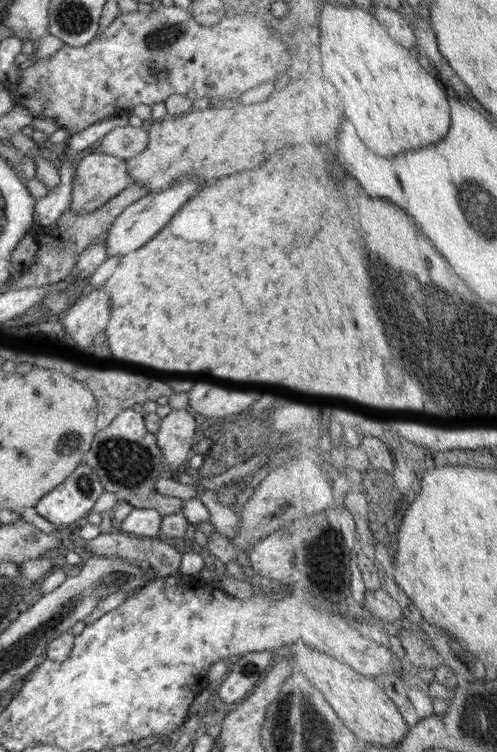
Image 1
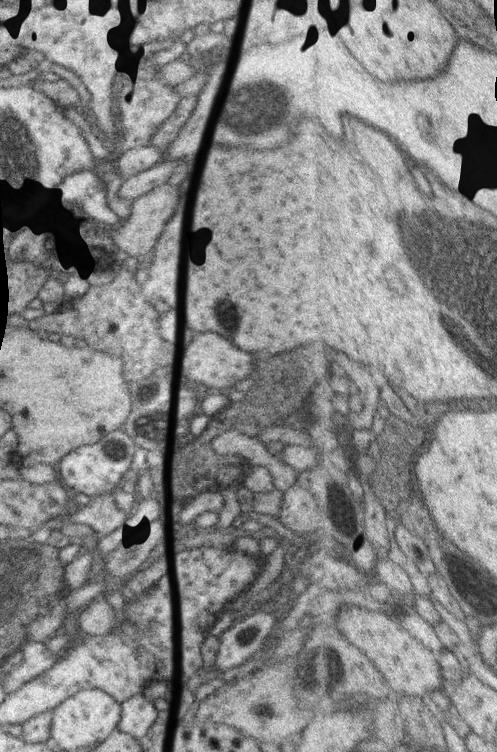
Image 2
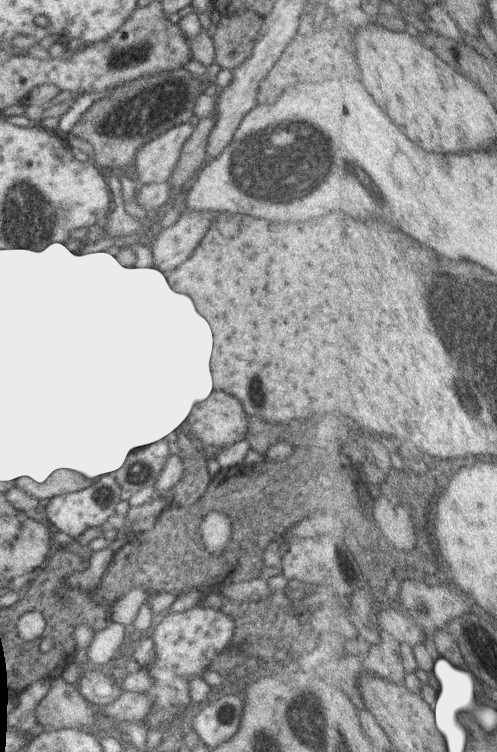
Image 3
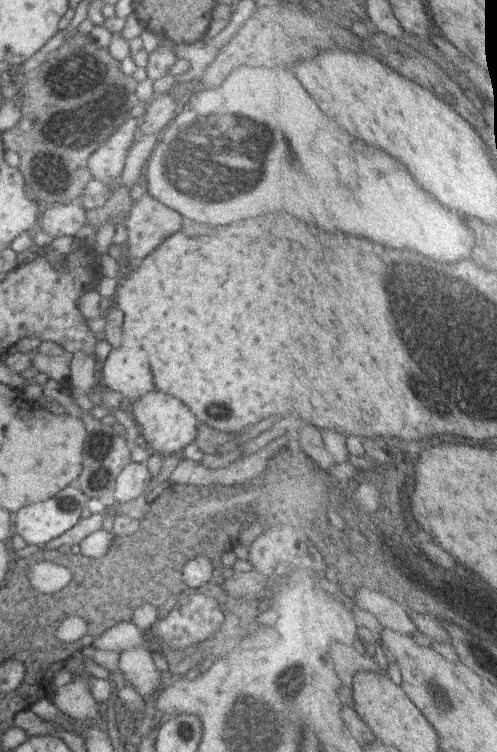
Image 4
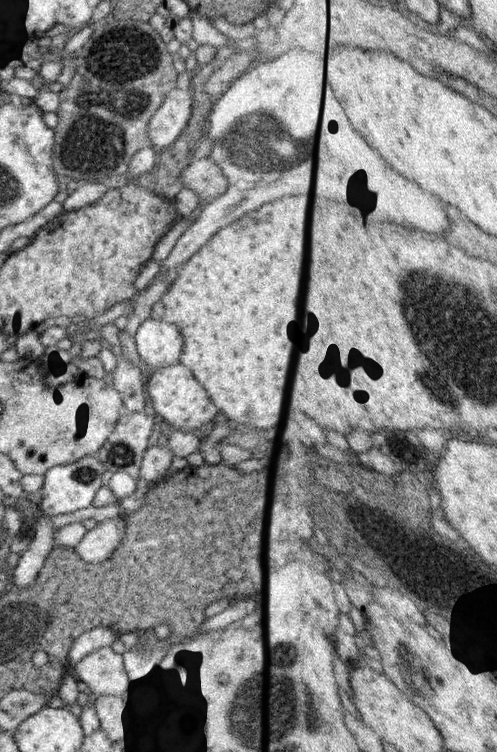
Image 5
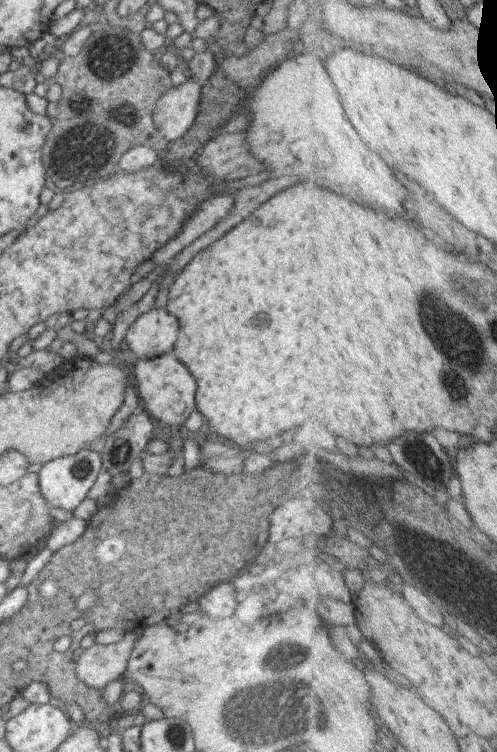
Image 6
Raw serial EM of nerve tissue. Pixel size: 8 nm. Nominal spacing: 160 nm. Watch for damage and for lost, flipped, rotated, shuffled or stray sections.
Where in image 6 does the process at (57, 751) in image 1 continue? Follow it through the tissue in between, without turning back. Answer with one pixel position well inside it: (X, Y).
(36, 732)

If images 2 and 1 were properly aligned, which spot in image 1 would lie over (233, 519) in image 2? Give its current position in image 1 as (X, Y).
(213, 560)

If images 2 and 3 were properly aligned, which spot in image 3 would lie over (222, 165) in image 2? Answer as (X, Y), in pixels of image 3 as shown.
(253, 221)

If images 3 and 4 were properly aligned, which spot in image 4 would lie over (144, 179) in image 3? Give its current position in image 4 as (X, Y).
(84, 187)

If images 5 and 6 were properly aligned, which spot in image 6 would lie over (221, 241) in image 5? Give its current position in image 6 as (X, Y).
(210, 240)

